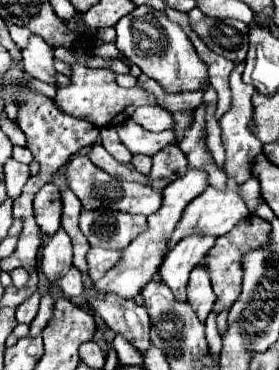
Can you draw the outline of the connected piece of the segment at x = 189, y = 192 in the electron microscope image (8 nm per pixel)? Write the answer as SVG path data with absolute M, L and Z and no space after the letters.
M188 168L188 172L182 178L174 180L170 186L166 186L162 190L162 206L158 208L158 212L148 216L148 230L142 236L138 236L128 248L122 250L122 258L112 268L112 272L108 272L104 278L100 278L94 284L96 292L98 294L118 294L120 298L134 300L142 292L142 288L152 280L154 272L158 272L158 268L166 256L166 250L168 250L168 240L170 240L184 208L190 204L190 200L200 196L206 190L206 186L208 186L206 174L200 170L192 170L192 168Z

